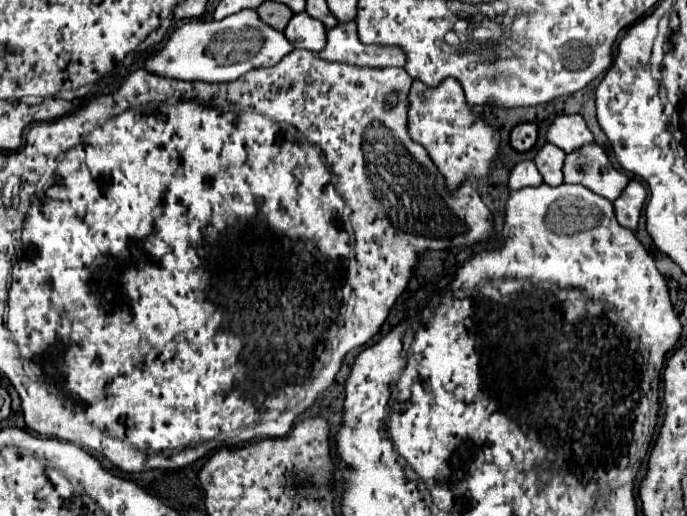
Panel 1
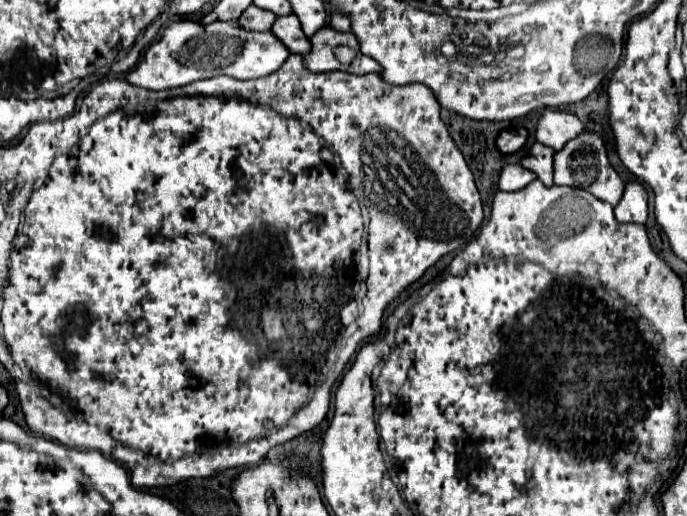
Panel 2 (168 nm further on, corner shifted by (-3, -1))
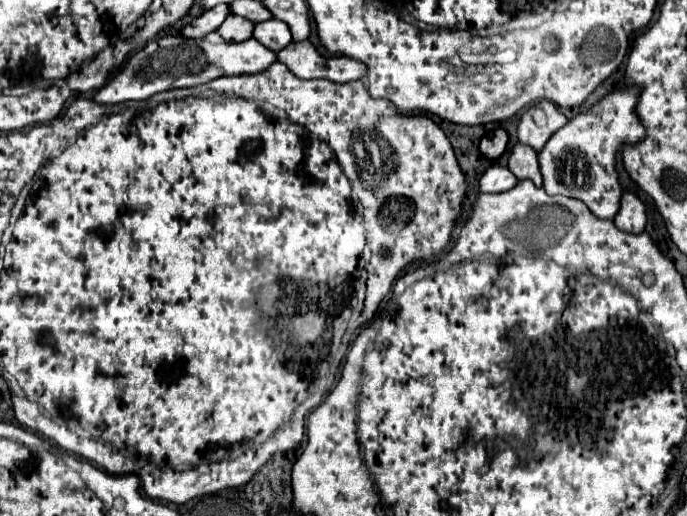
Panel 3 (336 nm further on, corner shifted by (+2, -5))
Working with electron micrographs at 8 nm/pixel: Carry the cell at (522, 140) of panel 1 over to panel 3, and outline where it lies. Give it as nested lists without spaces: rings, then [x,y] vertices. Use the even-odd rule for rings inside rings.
[[[495,130],[487,136],[483,136],[479,148],[487,158],[499,158],[507,150],[507,144],[509,144],[507,132],[505,130]]]

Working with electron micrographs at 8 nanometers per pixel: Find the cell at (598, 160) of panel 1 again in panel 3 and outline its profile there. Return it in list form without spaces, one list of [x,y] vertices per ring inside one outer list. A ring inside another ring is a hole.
[[[619,88],[605,96],[591,110],[577,114],[567,126],[557,130],[547,146],[539,152],[539,166],[543,174],[543,188],[547,194],[563,194],[587,204],[599,218],[613,218],[621,200],[621,186],[615,172],[615,154],[623,142],[635,144],[645,130],[635,116],[639,90]]]

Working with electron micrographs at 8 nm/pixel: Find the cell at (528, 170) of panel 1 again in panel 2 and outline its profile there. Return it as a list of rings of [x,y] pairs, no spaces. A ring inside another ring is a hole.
[[[506,164],[500,172],[500,178],[498,178],[498,188],[504,190],[504,192],[516,192],[520,188],[524,188],[526,184],[530,184],[536,176],[522,168],[520,164]]]

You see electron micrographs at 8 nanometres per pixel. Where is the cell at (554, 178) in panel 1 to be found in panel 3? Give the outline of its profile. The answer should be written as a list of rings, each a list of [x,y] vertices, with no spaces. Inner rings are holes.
[[[523,144],[513,146],[511,156],[509,156],[509,170],[511,170],[519,180],[529,178],[537,188],[541,188],[541,184],[543,184],[541,172],[539,172],[537,152],[531,150],[531,146],[523,146]]]

